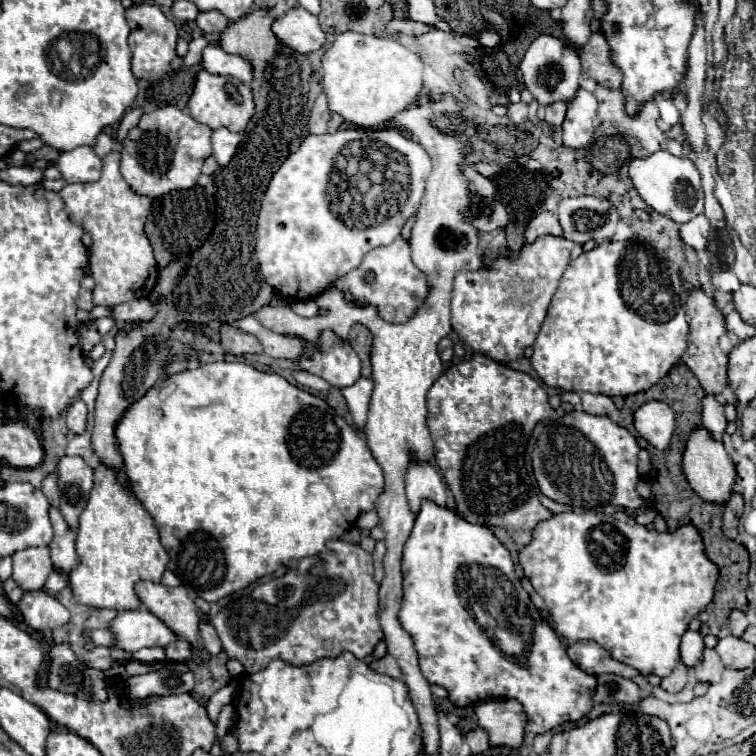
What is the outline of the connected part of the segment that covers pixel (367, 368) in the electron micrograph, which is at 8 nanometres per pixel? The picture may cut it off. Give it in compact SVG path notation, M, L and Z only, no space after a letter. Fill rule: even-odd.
M354 324L352 330L350 330L350 336L348 336L348 342L350 342L350 346L354 348L354 352L356 352L356 354L360 356L360 360L362 360L362 376L364 376L364 378L370 378L370 374L372 374L372 366L370 366L372 334L370 334L370 330L368 330L364 324ZM354 330L358 330L358 334L362 332L362 340L352 338L352 336L354 336Z

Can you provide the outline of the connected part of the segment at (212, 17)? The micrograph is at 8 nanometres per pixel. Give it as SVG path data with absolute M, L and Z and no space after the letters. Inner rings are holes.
M210 10L210 12L200 12L196 18L196 24L202 32L210 34L210 32L224 32L226 26L230 24L230 20L224 14L220 14L218 10Z

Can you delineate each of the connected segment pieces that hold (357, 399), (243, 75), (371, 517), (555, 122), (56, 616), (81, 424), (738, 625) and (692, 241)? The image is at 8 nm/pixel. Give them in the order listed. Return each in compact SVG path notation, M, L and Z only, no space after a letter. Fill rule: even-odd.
M362 382L362 384L356 384L358 388L364 388L364 390L342 390L344 398L346 398L346 404L350 408L350 414L354 418L354 424L358 426L358 430L364 434L364 424L366 424L366 414L368 414L368 402L370 402L370 394L372 390L366 390L368 384Z
M208 44L202 50L202 66L210 74L234 76L246 84L250 84L250 80L252 80L250 64L246 64L246 60L242 60L242 56L224 52L218 44Z
M370 510L370 512L364 512L364 514L360 514L358 516L358 520L356 520L356 526L360 528L360 530L370 530L370 528L374 528L378 524L378 514L376 514L376 510Z
M554 102L554 104L546 106L544 122L548 122L554 130L560 130L562 122L564 122L564 116L566 116L566 102Z
M42 590L26 592L18 608L24 616L24 622L36 632L48 632L60 628L70 620L70 612L54 596Z
M78 398L74 400L70 406L68 406L68 428L74 432L74 434L82 434L84 428L86 428L86 404Z
M732 610L730 612L730 632L734 636L740 636L748 626L748 616L742 610Z
M698 214L690 222L680 224L680 236L682 236L682 240L688 246L696 248L696 250L704 250L706 248L708 234L710 234L710 222L708 222L708 218L704 214Z

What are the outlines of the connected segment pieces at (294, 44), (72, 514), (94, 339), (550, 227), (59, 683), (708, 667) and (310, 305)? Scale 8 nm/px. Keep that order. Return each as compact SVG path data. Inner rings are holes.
M294 6L286 14L278 16L272 22L272 32L278 42L302 54L318 50L326 40L326 34L320 30L318 18L302 6Z
M64 456L56 468L60 476L60 512L70 530L78 530L78 516L94 484L94 470L80 456Z
M84 322L80 324L78 336L80 336L80 344L82 344L82 350L84 350L84 352L90 352L92 346L96 346L96 344L100 342L100 334L98 334L98 330L88 328Z
M552 212L536 214L530 220L530 224L528 224L526 232L524 232L526 242L534 242L538 236L544 236L544 234L552 234L552 236L560 236L562 234L562 226L560 226L556 214L552 214Z
M68 642L52 644L48 650L50 668L48 668L48 686L74 694L88 702L106 702L108 700L108 678L104 672L88 668L78 660Z
M706 648L702 664L696 668L696 678L700 682L712 684L712 682L718 682L722 678L722 672L724 672L724 664L722 664L720 656L716 654L716 650Z
M292 300L290 302L290 308L298 314L298 316L314 316L318 314L318 306L314 300Z

